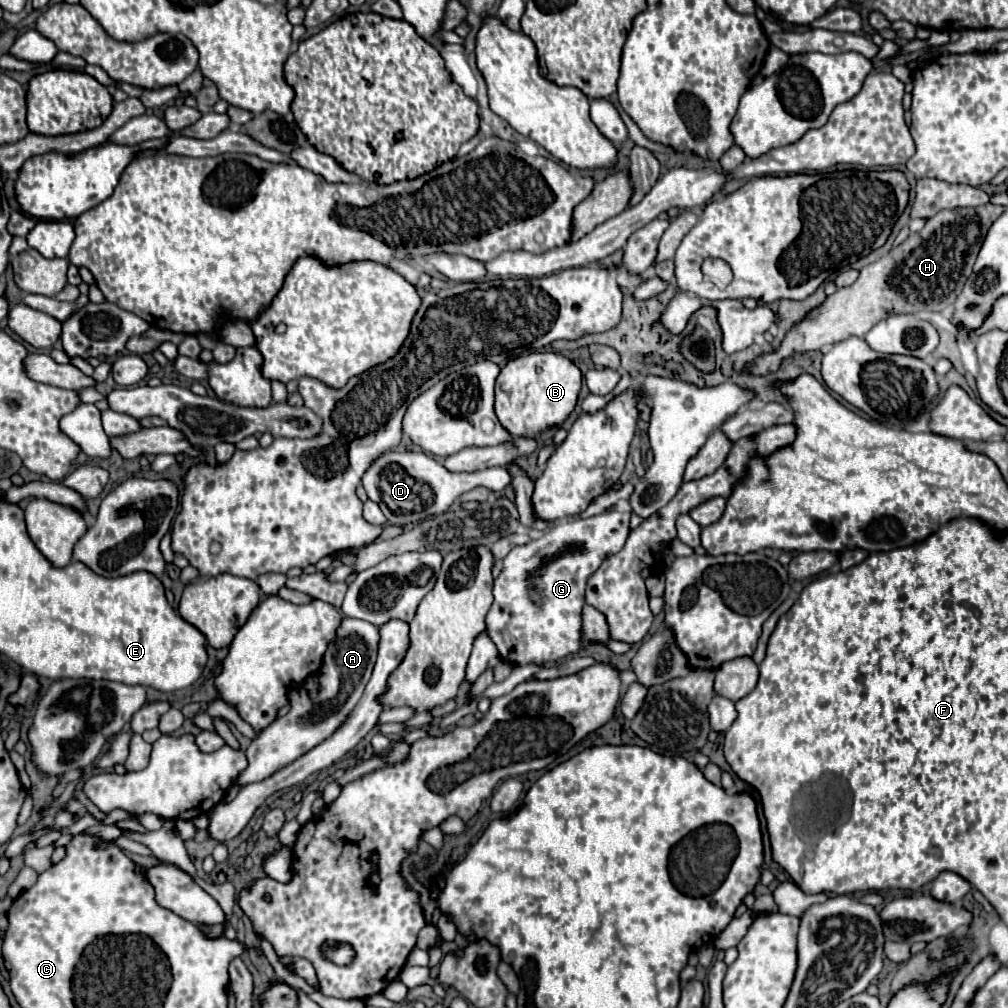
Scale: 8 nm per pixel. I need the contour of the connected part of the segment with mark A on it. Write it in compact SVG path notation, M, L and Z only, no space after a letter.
M345 617L341 619L341 625L337 627L335 639L329 643L323 665L319 673L319 693L315 697L309 697L305 689L293 689L289 691L289 711L287 715L275 719L269 727L265 727L255 741L251 741L247 753L247 769L237 775L233 785L245 787L249 783L259 783L267 777L271 777L275 771L287 767L319 743L323 743L329 735L333 735L341 723L349 717L357 701L361 699L365 685L373 673L373 663L377 661L377 635L379 627L365 623L363 619Z

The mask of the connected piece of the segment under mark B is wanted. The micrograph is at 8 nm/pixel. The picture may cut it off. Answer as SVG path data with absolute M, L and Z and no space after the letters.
M529 353L511 359L495 385L495 413L499 423L515 437L537 437L545 429L561 425L577 403L581 371L559 353Z

